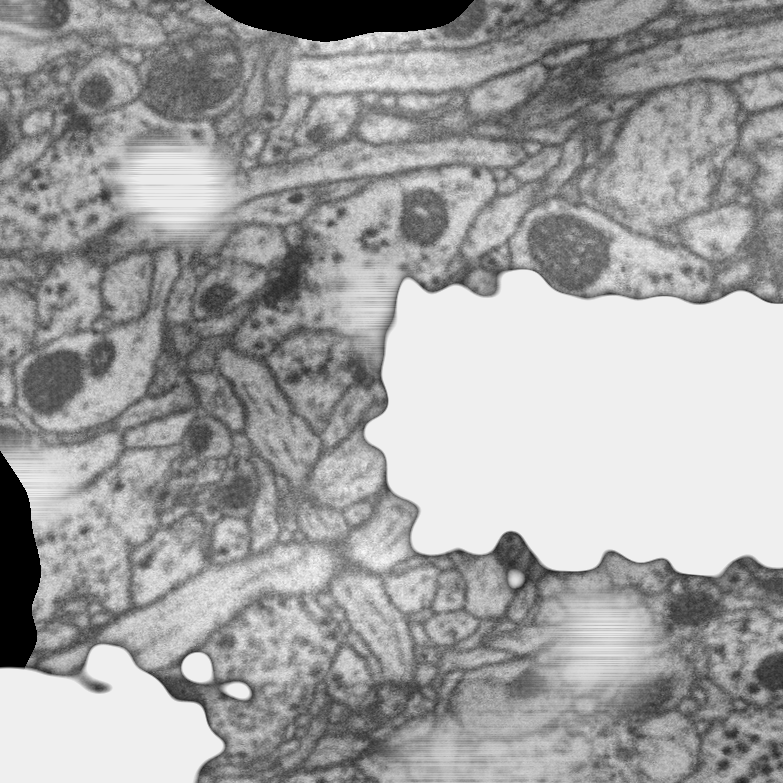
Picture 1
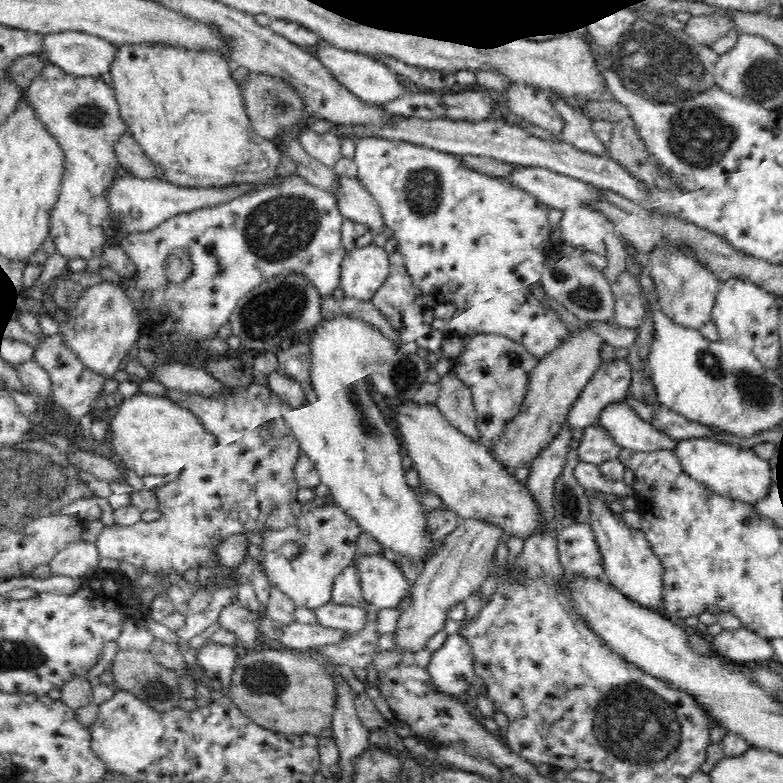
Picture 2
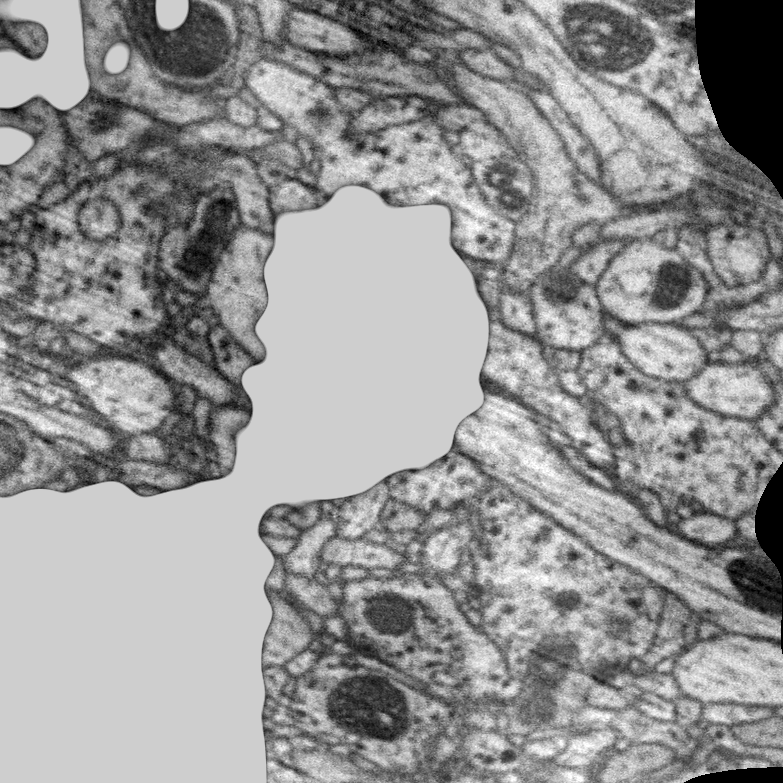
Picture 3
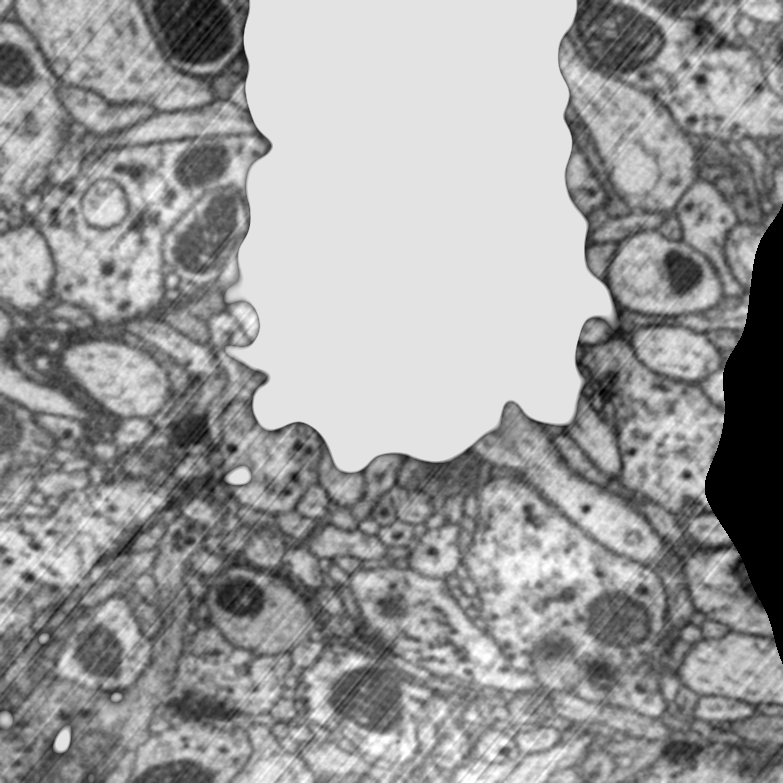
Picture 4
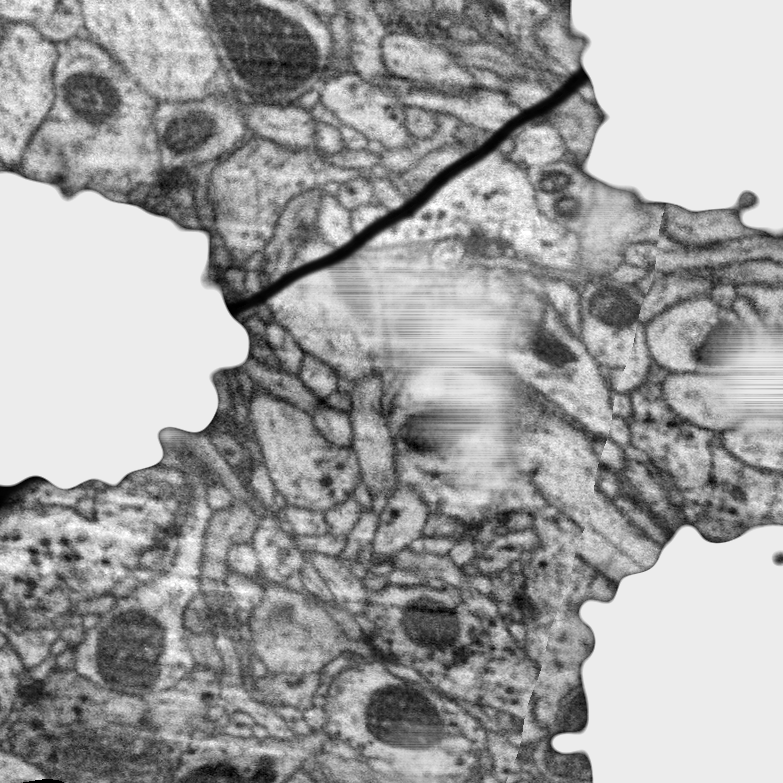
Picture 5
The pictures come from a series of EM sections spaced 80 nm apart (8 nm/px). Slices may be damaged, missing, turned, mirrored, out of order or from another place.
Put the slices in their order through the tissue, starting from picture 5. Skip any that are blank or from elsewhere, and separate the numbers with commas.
5, 3, 4, 2, 1

